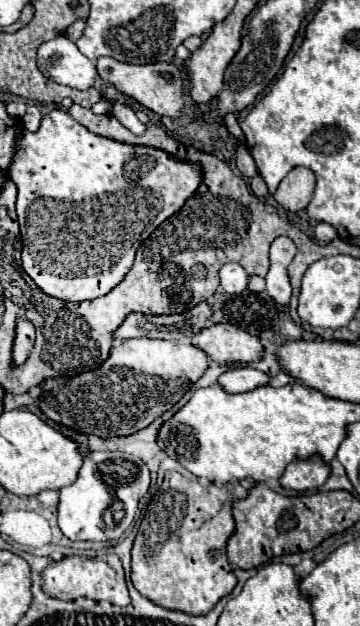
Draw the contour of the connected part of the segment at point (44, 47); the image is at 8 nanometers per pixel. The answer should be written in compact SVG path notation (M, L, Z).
M66 35L46 41L38 49L38 67L56 83L88 89L96 81L96 63L88 59Z

